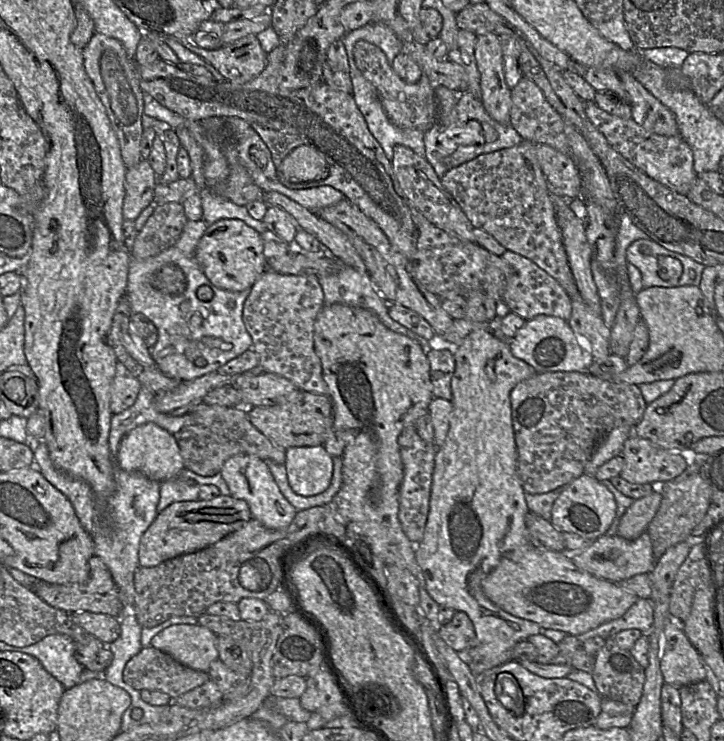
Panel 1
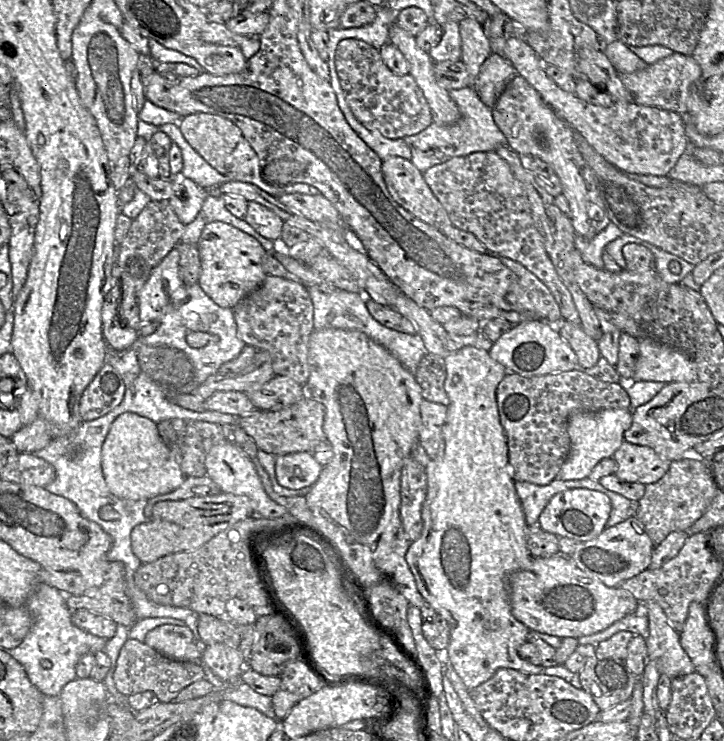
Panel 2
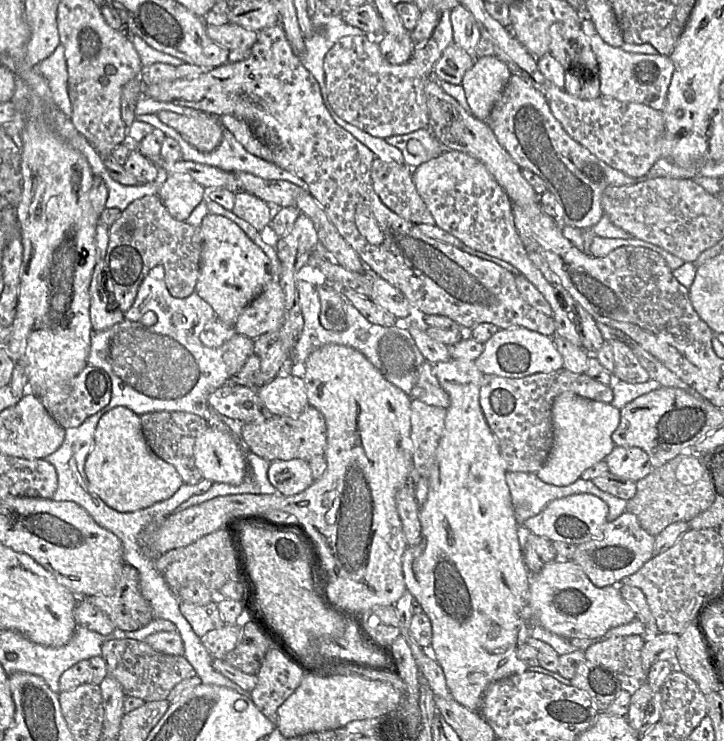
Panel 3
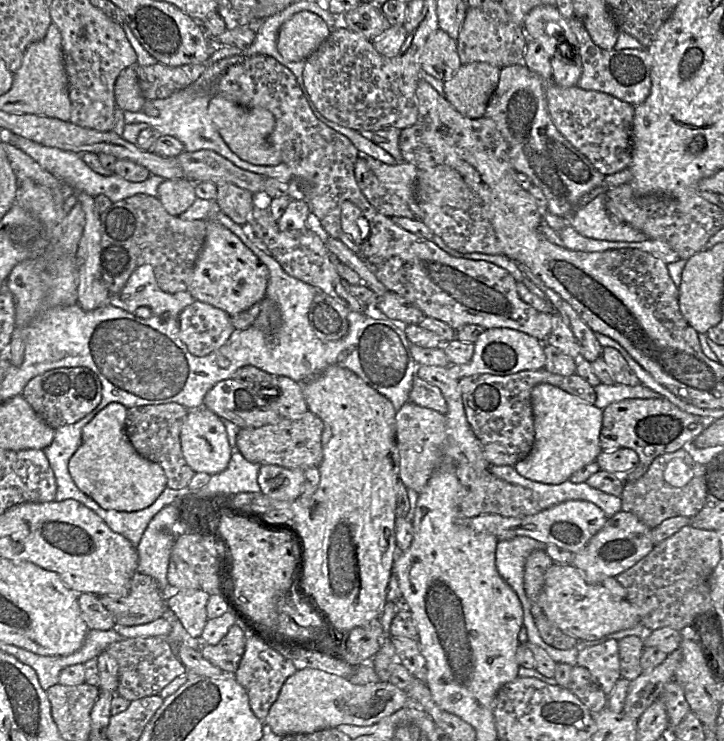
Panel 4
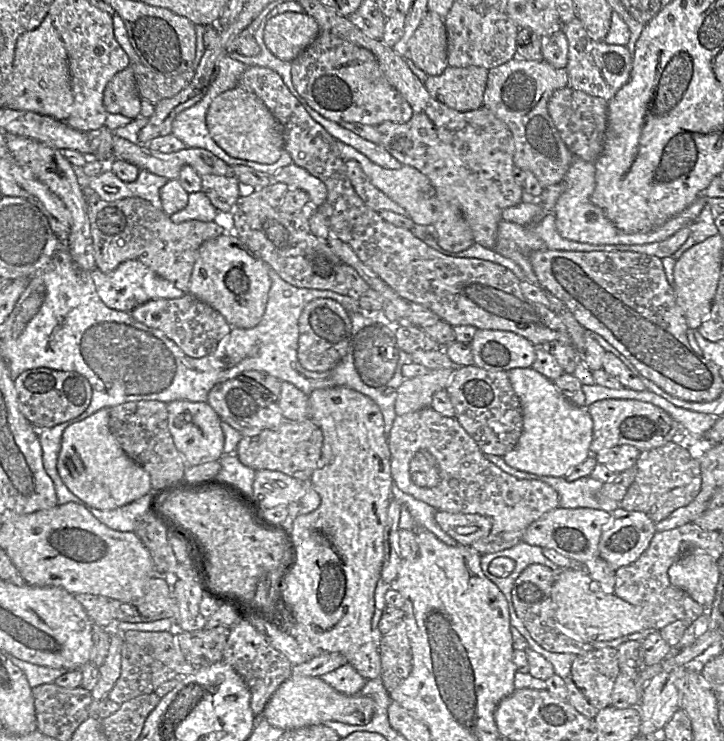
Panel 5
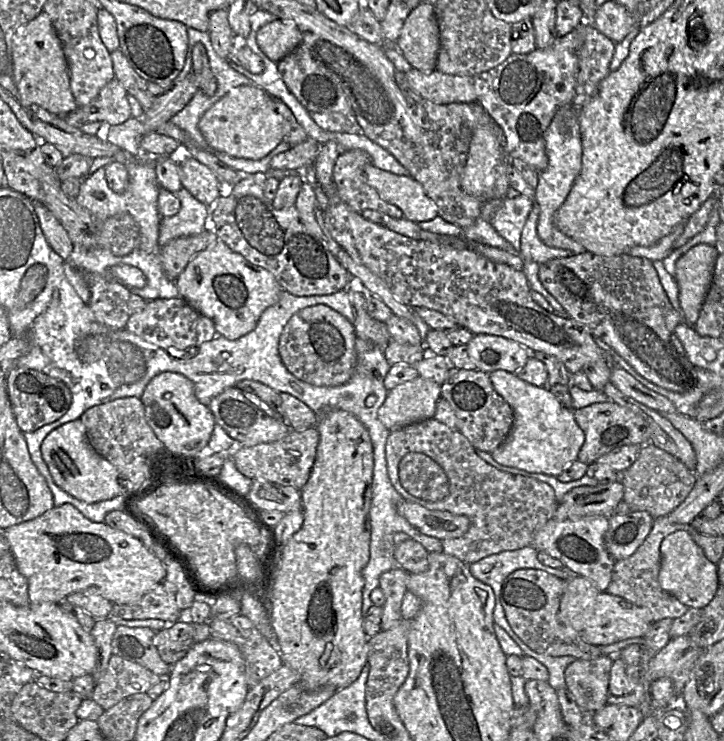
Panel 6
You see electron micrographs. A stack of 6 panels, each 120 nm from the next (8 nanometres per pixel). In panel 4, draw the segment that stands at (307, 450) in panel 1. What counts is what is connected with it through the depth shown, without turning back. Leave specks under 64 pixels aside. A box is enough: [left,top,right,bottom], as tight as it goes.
[258,465,305,501]

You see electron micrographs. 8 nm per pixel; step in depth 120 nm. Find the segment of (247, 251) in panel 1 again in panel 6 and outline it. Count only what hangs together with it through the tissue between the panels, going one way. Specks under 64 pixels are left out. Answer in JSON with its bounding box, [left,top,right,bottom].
[175,239,283,340]

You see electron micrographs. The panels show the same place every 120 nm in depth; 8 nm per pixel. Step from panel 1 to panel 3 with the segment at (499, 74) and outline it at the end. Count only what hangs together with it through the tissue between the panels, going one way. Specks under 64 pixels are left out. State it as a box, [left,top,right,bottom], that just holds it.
[450,5,482,61]

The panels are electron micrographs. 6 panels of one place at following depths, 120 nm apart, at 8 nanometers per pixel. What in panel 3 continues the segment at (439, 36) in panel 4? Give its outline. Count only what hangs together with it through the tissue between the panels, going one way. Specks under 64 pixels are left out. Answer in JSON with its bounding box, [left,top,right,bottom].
[433,44,474,85]

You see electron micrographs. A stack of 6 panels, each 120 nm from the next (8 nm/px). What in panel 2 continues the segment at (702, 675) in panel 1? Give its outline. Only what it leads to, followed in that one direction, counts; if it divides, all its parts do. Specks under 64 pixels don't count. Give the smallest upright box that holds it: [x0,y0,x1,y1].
[639,601,695,679]

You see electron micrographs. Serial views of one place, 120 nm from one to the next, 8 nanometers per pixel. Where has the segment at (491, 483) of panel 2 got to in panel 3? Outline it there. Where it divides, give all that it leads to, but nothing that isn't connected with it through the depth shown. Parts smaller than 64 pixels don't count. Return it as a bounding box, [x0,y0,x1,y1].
[402,359,531,711]

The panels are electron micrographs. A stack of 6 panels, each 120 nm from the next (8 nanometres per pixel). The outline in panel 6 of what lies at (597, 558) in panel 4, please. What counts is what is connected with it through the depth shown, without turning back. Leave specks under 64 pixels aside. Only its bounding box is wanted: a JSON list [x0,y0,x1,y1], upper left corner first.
[604,511,653,561]

